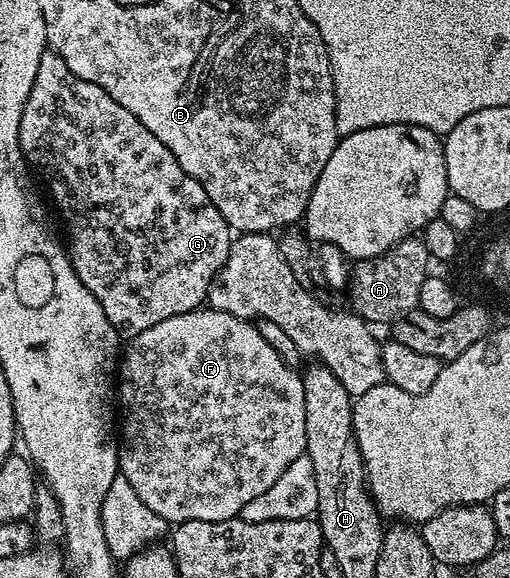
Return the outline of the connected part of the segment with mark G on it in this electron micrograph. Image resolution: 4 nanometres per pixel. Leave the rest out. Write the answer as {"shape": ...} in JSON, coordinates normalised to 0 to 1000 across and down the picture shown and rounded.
{"shape":[[[88,85],[86,93],[75,104],[75,131],[67,131],[67,152],[59,152],[59,166],[43,187],[43,215],[35,221],[35,242],[47,265],[47,279],[57,289],[78,292],[78,301],[86,306],[86,315],[94,320],[94,329],[102,334],[102,343],[110,348],[110,356],[118,362],[118,370],[125,375],[125,391],[133,396],[129,410],[129,438],[141,450],[145,471],[153,471],[153,484],[169,491],[173,503],[200,526],[200,540],[208,540],[208,554],[227,569],[237,581],[265,581],[286,574],[286,567],[302,567],[302,561],[318,561],[318,554],[333,554],[333,547],[357,547],[357,540],[394,535],[408,516],[408,500],[424,472],[443,457],[443,443],[455,427],[457,400],[443,388],[435,367],[420,360],[412,339],[404,339],[404,325],[380,311],[341,277],[341,263],[255,194],[255,187],[239,187],[216,159],[208,159],[192,145],[176,138],[161,138],[129,118],[129,104],[122,104],[118,93],[104,87]]]}

